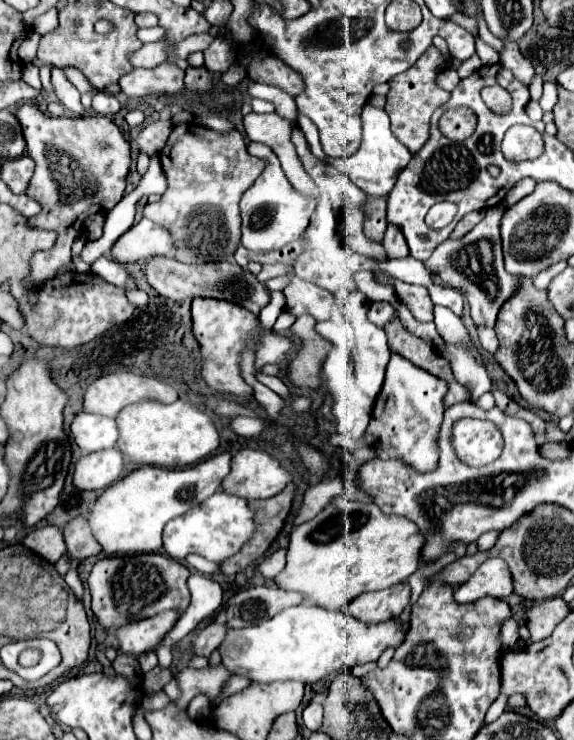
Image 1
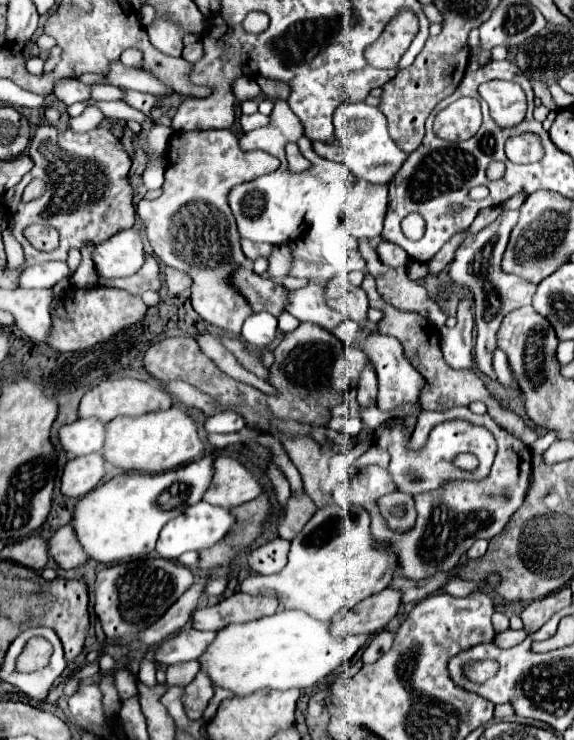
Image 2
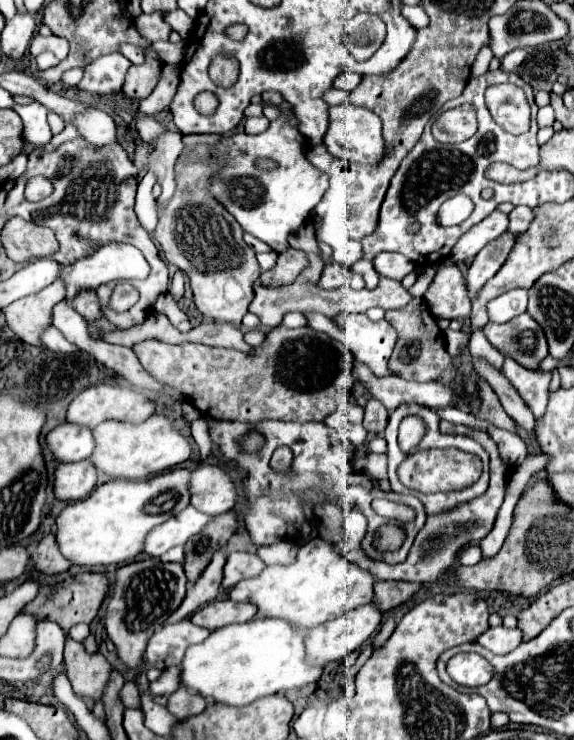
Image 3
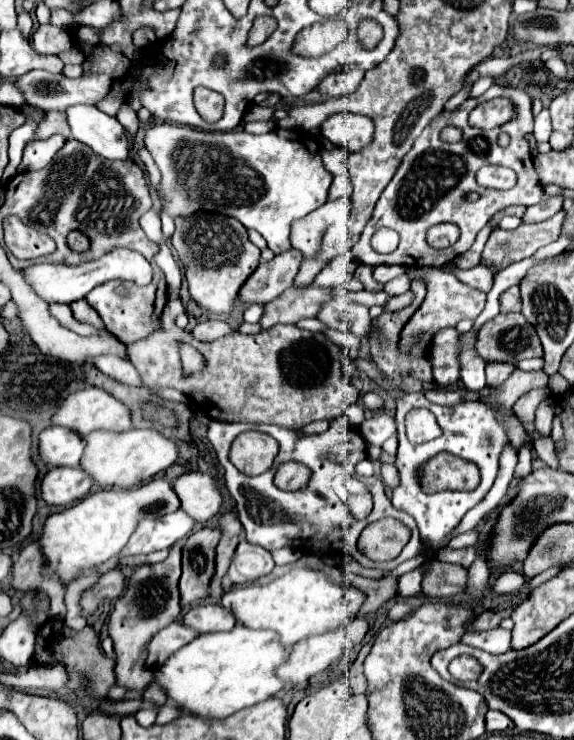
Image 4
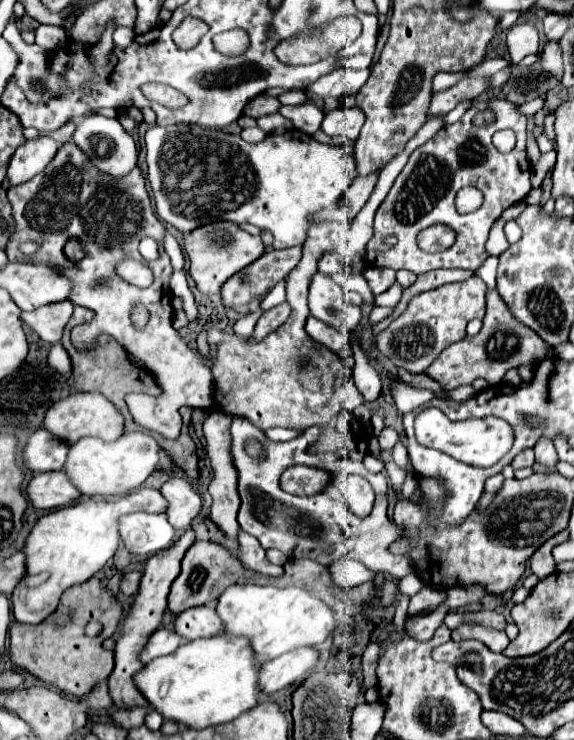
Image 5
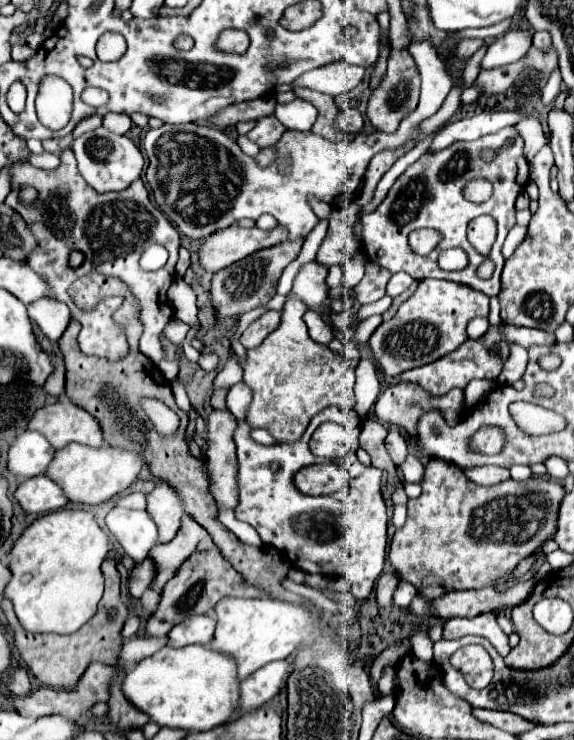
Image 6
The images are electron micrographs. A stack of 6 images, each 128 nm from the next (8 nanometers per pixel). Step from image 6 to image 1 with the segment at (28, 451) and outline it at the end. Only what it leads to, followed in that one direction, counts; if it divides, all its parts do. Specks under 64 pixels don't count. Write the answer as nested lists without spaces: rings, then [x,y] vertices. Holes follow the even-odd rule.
[[[84,401],[83,409],[74,418],[70,430],[72,430],[74,442],[80,446],[84,454],[112,448],[116,446],[116,440],[118,440],[116,420],[94,414],[94,412],[84,412]]]

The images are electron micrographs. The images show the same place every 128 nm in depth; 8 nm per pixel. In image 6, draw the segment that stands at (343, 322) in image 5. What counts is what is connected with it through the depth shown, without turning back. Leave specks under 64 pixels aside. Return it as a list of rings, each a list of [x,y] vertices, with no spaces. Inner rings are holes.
[[[310,262],[300,270],[300,274],[294,280],[292,292],[296,292],[308,304],[308,308],[316,312],[322,312],[322,306],[330,300],[326,274],[328,274],[328,268],[316,262]]]

